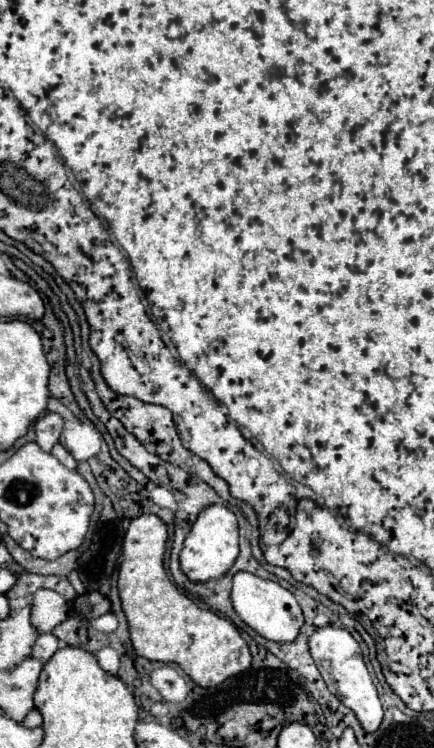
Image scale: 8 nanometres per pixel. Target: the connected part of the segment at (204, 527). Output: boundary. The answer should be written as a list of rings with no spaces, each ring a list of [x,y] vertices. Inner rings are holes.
[[[210,504],[200,510],[198,518],[192,522],[192,528],[184,540],[180,552],[180,568],[192,582],[208,582],[224,576],[232,568],[238,556],[238,522],[236,516],[222,504]]]

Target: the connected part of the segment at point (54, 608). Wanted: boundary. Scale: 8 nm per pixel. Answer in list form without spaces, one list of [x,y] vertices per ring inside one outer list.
[[[42,588],[34,594],[32,622],[36,624],[36,628],[42,628],[42,634],[50,632],[60,622],[64,622],[68,614],[70,614],[70,606],[58,592]]]

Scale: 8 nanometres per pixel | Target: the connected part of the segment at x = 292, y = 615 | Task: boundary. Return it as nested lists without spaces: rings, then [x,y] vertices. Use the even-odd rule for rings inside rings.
[[[236,572],[232,578],[232,606],[236,614],[262,638],[274,642],[292,642],[304,624],[302,610],[292,592],[274,580],[264,580],[250,572]]]

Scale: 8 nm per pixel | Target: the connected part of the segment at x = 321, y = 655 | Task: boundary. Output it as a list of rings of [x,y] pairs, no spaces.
[[[324,626],[324,628],[316,628],[316,632],[308,640],[308,646],[310,646],[316,668],[322,674],[328,690],[356,714],[356,718],[360,720],[366,732],[374,732],[382,722],[382,704],[380,704],[376,686],[366,670],[358,642],[344,628]]]

